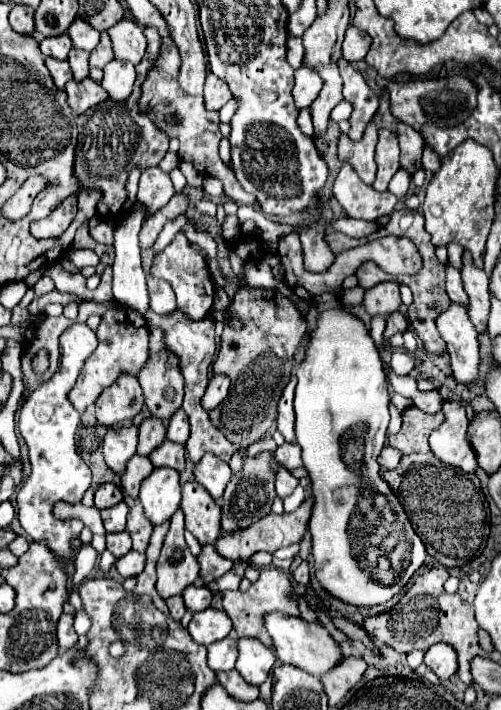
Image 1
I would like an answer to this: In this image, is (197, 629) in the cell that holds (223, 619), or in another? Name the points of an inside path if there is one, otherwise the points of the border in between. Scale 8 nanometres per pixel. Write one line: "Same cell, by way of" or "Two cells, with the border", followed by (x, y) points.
Same cell, by way of (213, 628)

